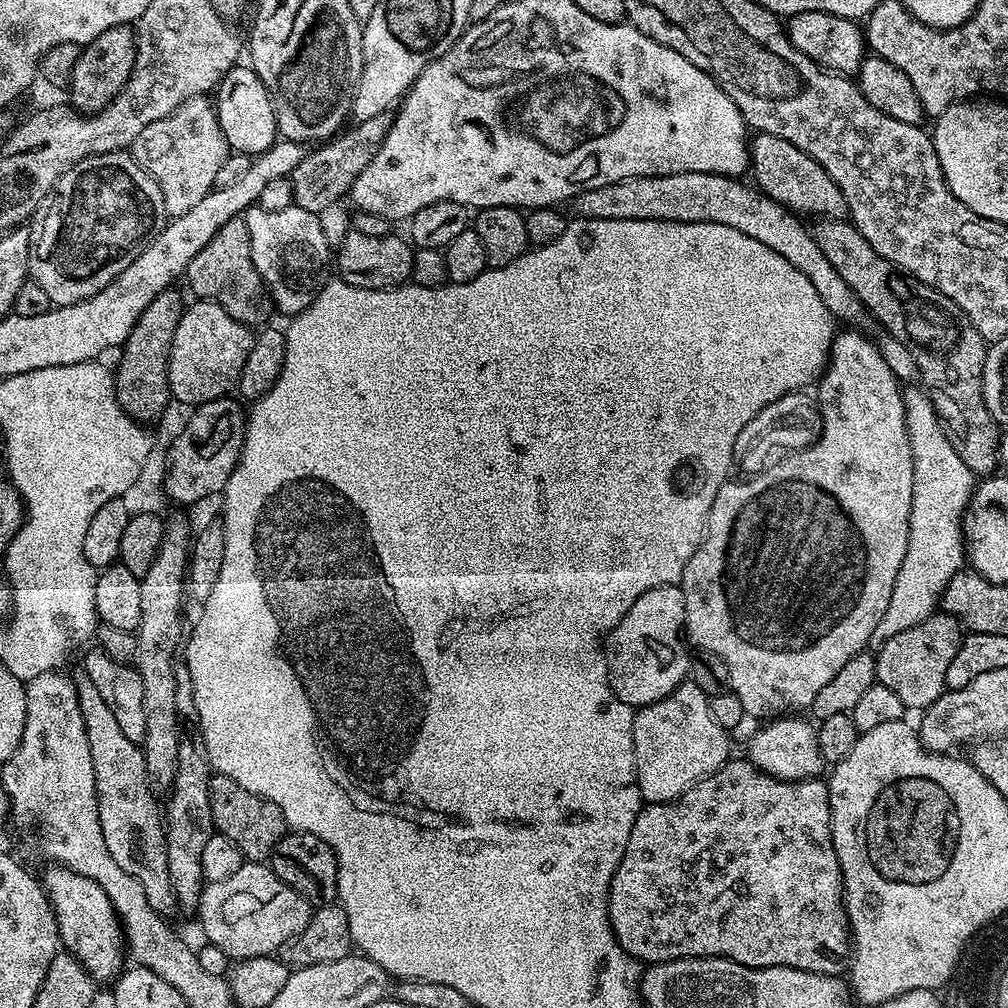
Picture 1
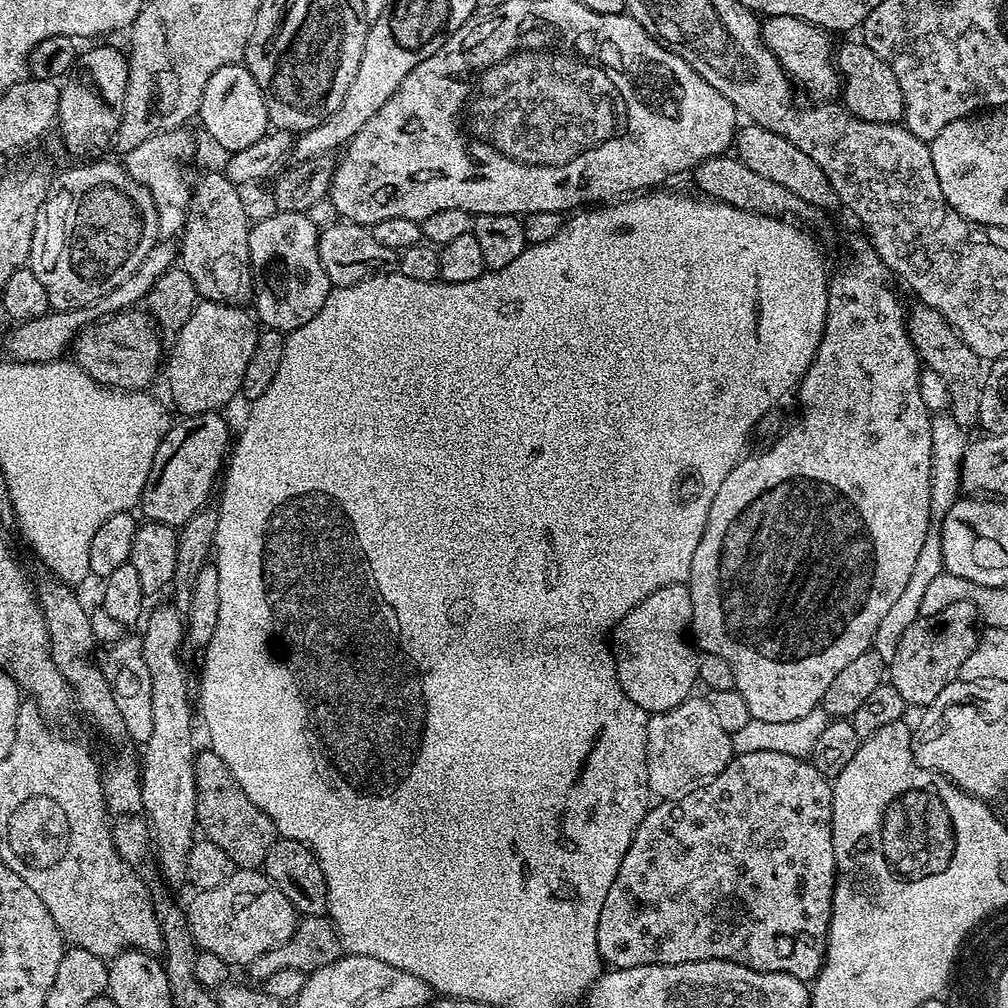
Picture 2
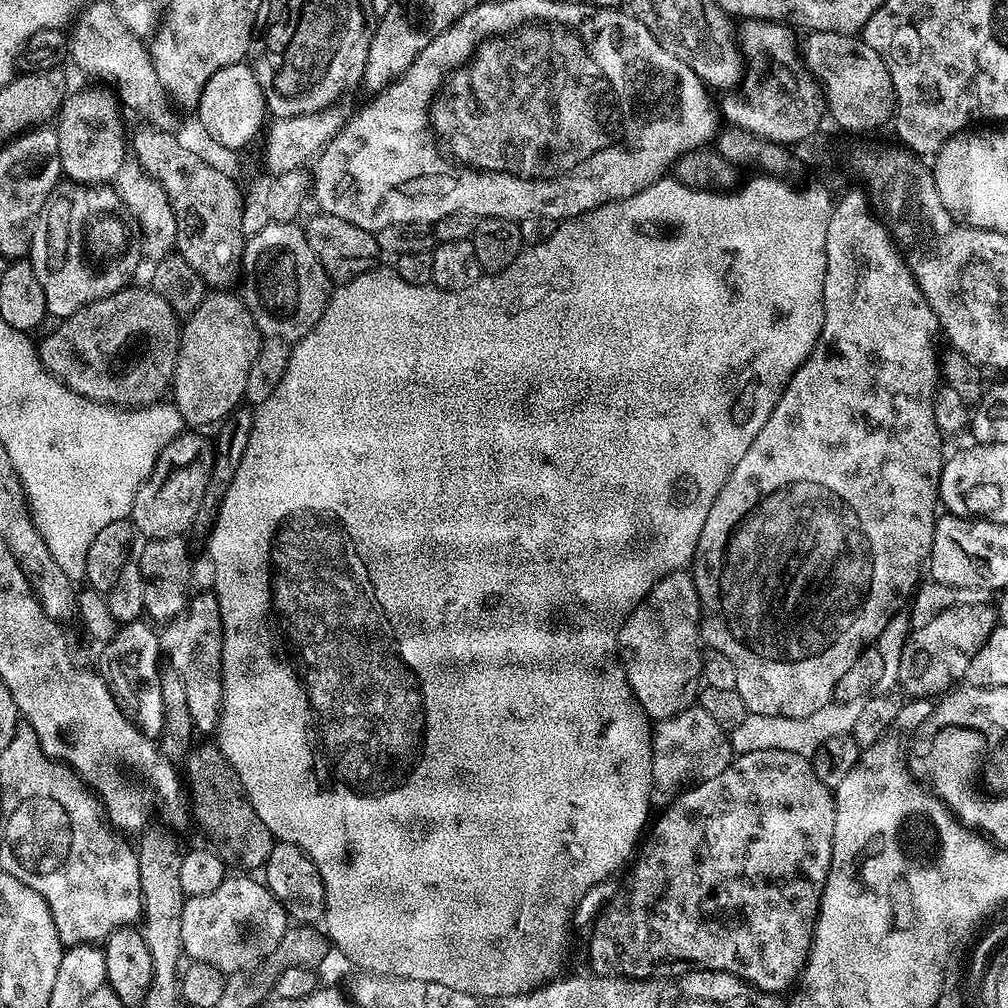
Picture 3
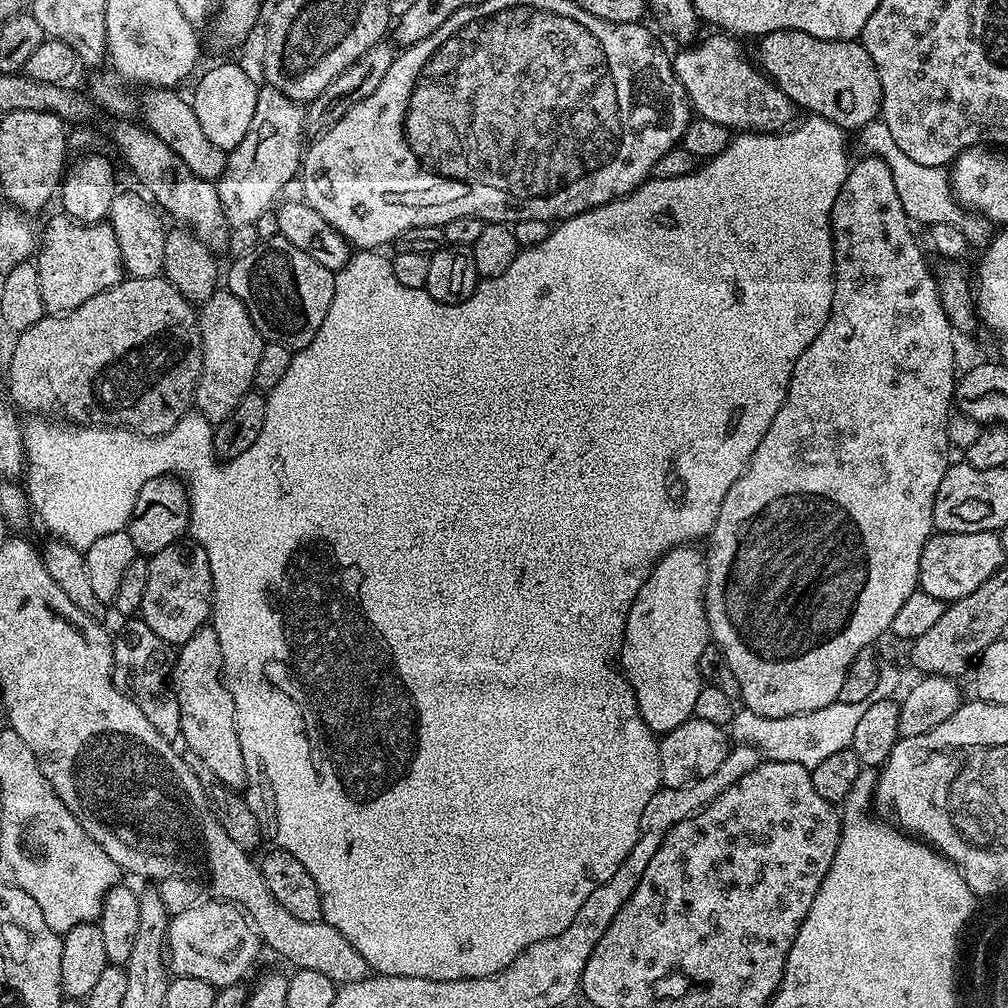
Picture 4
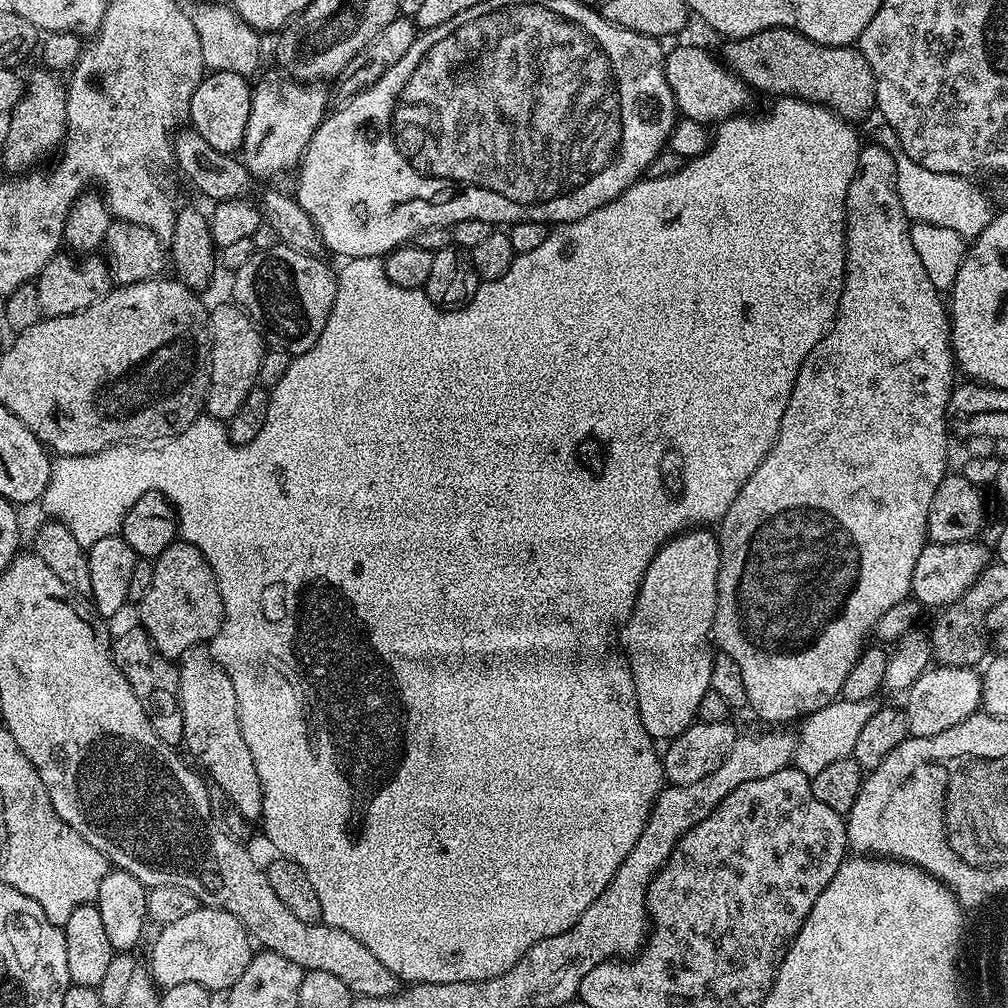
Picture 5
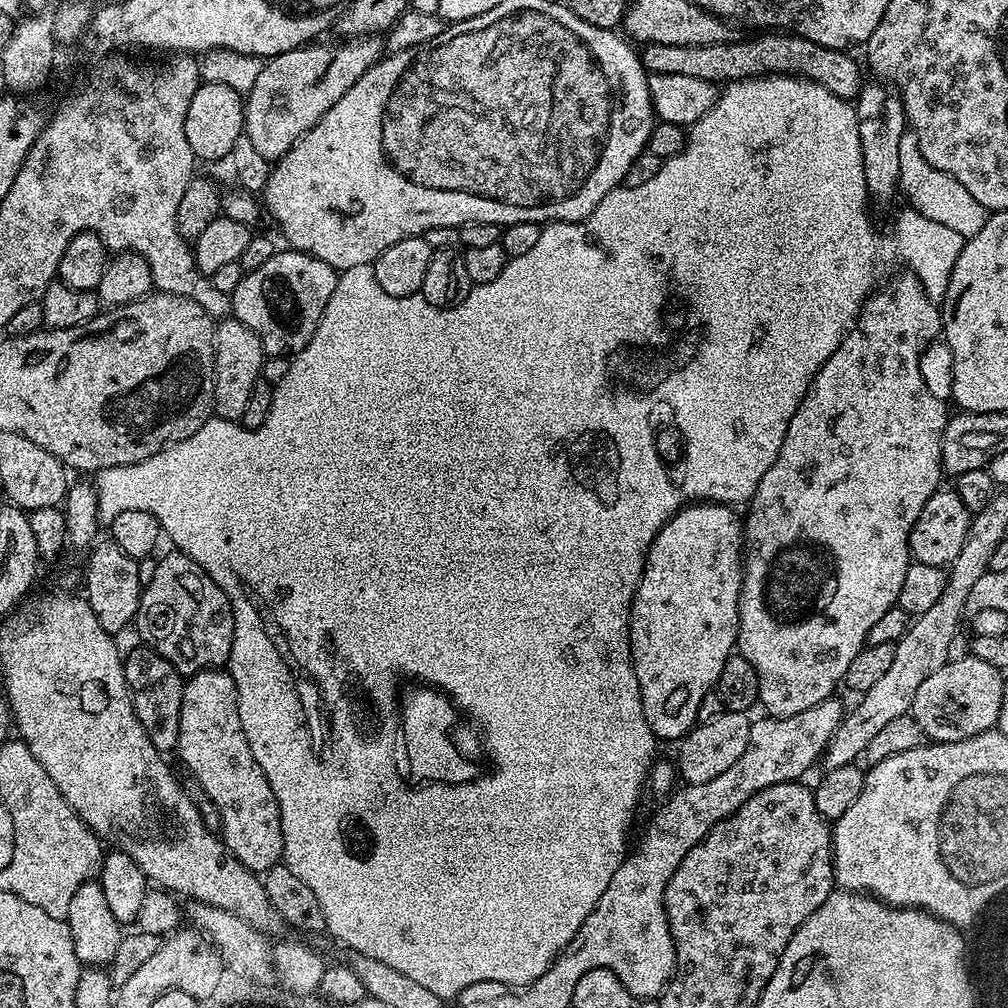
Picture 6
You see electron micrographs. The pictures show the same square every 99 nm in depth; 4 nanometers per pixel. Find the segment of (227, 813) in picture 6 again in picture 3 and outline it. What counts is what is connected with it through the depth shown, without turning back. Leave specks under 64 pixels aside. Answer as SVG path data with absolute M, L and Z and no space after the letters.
M197 591L188 601L188 607L179 621L180 633L172 644L171 671L178 674L182 684L182 691L186 694L186 710L192 719L192 727L197 733L215 733L221 723L221 709L224 707L224 677L220 674L222 666L222 642L224 641L224 627L222 626L222 614L218 606L218 598L215 591Z

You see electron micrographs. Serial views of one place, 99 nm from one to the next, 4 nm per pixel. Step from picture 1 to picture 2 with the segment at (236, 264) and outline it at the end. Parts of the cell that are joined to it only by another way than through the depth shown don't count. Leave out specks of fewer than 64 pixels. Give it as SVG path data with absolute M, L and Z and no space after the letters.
M220 170L206 173L197 184L195 181L188 220L178 240L178 264L190 274L197 297L244 306L247 300L249 303L253 299L254 293L248 241L250 221L245 197L240 197L240 192Z

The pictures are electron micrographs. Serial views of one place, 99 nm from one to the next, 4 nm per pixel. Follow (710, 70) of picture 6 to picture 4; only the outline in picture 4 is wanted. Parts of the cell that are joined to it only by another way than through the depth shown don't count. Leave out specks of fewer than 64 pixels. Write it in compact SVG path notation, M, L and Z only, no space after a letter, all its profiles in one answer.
M783 28L759 37L757 44L760 45L756 48L756 56L754 52L754 60L764 75L775 80L779 88L797 105L805 104L811 115L826 118L845 130L859 130L880 116L882 82L863 43L856 40L823 40L805 32Z

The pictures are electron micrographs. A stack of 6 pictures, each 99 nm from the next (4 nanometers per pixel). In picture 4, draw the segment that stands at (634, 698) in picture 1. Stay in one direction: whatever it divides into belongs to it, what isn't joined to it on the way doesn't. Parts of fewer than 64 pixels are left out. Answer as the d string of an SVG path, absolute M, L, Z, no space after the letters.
M681 546L665 552L663 558L652 567L650 578L638 590L638 598L634 598L634 606L630 606L630 614L626 618L624 640L620 644L618 663L628 679L628 685L634 690L638 710L650 726L650 730L663 734L682 726L694 710L694 702L698 699L702 687L700 659L710 646L708 619L704 609L706 594L706 578L708 562L703 551L696 546Z

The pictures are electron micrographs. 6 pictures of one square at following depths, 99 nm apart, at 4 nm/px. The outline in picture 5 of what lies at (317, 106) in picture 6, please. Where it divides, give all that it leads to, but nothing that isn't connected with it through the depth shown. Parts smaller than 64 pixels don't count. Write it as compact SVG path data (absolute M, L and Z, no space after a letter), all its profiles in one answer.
M276 72L269 76L261 75L252 90L250 122L246 122L242 160L253 174L287 173L290 168L295 169L314 130L318 130L330 108L328 92L324 89L327 87L323 83L301 82Z

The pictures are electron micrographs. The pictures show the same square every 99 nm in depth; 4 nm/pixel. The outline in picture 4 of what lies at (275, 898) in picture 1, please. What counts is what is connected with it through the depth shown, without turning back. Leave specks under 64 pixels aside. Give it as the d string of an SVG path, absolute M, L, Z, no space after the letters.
M205 899L183 914L171 917L168 922L166 963L171 975L202 978L202 982L210 982L218 990L241 983L260 948L262 941L249 917L237 905L223 900Z

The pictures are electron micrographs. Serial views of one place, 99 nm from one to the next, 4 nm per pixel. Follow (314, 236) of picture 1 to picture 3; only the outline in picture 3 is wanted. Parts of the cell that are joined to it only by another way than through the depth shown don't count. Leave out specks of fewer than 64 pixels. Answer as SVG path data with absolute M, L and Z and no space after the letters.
M269 223L258 234L247 237L242 261L242 299L258 326L261 337L300 340L322 318L328 305L330 281L326 270L314 258L299 223Z

